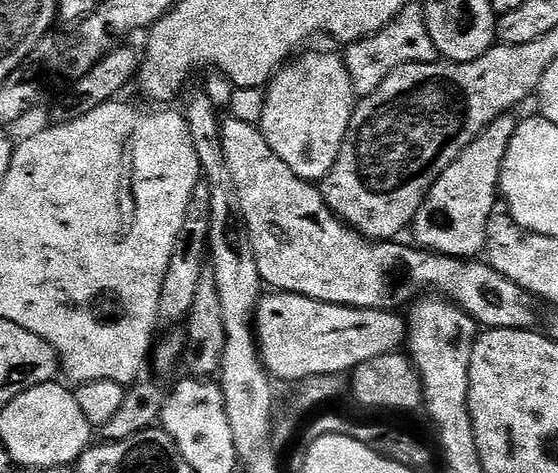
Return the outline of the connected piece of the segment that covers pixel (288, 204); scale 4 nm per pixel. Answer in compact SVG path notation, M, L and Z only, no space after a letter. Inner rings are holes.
M232 115L226 116L221 121L221 142L223 159L227 163L227 171L231 171L231 183L235 187L237 209L241 212L241 220L245 222L245 233L249 236L251 251L255 255L255 267L259 267L262 282L270 290L303 295L307 299L346 305L352 309L390 311L408 306L418 295L436 295L458 305L472 319L474 326L482 330L534 328L534 302L529 294L511 283L507 275L499 275L499 271L495 271L488 261L430 253L428 249L412 244L400 245L402 242L397 239L371 241L361 236L330 211L314 182L304 181L295 175L295 171L291 171L291 167L287 167L287 163L283 163L275 151L271 151L257 125L245 123Z

